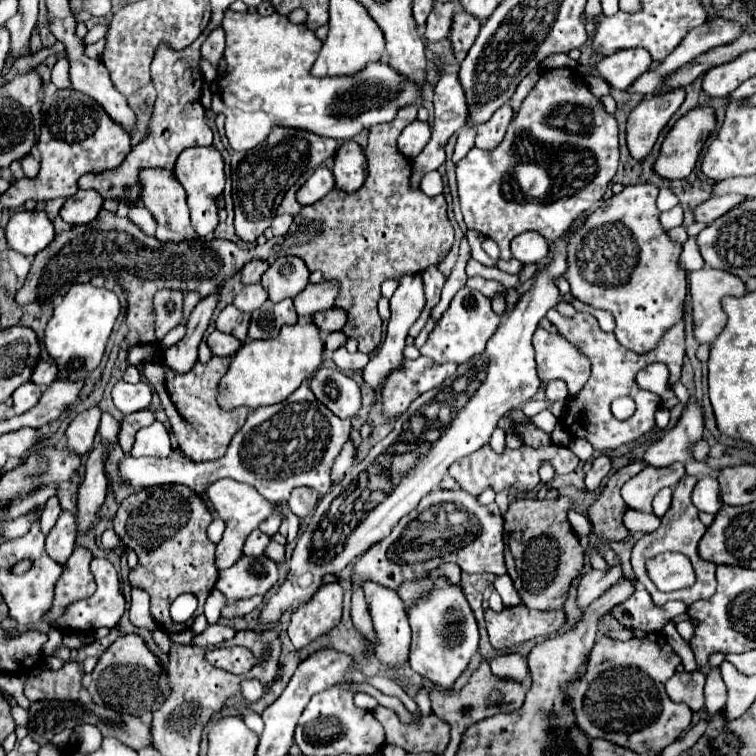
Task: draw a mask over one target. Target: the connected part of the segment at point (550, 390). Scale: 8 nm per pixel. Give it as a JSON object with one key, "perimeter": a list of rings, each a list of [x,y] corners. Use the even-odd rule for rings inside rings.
{"perimeter":[[[560,380],[548,382],[548,386],[546,386],[546,398],[548,398],[550,402],[558,402],[558,400],[566,400],[566,398],[568,398],[568,390],[566,390],[564,382],[560,382]]]}

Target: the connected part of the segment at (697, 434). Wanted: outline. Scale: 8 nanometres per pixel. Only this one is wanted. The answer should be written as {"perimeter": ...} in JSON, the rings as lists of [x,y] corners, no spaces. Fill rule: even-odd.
{"perimeter":[[[690,396],[678,422],[646,448],[642,460],[656,468],[668,466],[672,462],[682,462],[690,474],[714,476],[716,472],[710,468],[710,464],[692,462],[690,458],[690,446],[702,438],[702,430],[704,426],[700,402],[694,396]]]}

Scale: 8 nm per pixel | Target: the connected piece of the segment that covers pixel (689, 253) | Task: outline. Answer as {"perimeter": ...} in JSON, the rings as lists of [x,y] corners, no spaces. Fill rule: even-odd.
{"perimeter":[[[690,238],[686,244],[684,244],[684,250],[680,254],[680,270],[684,270],[686,274],[692,272],[692,270],[698,270],[704,266],[704,260],[698,252],[698,246],[696,246],[696,238]]]}

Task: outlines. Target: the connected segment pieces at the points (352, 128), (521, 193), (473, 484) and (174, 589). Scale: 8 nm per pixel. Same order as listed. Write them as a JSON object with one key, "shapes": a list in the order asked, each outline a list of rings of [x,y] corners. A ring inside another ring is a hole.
{"shapes":[[[[226,8],[222,28],[226,32],[224,60],[228,62],[228,70],[224,76],[218,76],[210,86],[210,108],[212,112],[226,116],[226,136],[234,150],[254,150],[268,138],[272,126],[306,128],[324,138],[350,140],[374,124],[394,120],[396,112],[402,106],[408,106],[422,96],[420,86],[408,82],[384,62],[368,64],[362,72],[348,78],[314,78],[310,74],[310,68],[316,62],[323,43],[316,38],[314,30],[308,30],[304,24],[292,24],[286,16],[278,12],[270,16],[260,16],[258,12],[240,14]]],[[[550,68],[542,72],[536,86],[528,92],[500,146],[494,150],[472,148],[456,166],[458,196],[464,222],[470,230],[482,232],[486,238],[498,242],[502,260],[510,260],[510,242],[514,236],[534,230],[548,242],[560,238],[570,224],[602,200],[608,182],[618,168],[618,124],[612,114],[604,110],[580,74],[572,68]]],[[[550,444],[550,446],[540,446],[540,448],[532,448],[532,446],[520,446],[516,450],[506,448],[502,454],[494,452],[490,446],[482,446],[478,452],[454,462],[450,466],[450,476],[458,482],[458,486],[462,490],[466,490],[472,496],[482,494],[486,488],[492,488],[494,492],[500,492],[504,488],[516,488],[520,492],[532,492],[538,488],[540,484],[540,476],[538,470],[542,464],[550,464],[554,468],[556,474],[570,474],[576,466],[578,466],[578,456],[568,450],[566,446],[558,446],[558,444]]],[[[154,486],[138,490],[120,504],[114,516],[114,532],[138,554],[138,564],[130,570],[130,584],[144,588],[150,594],[150,614],[164,632],[174,634],[188,630],[194,618],[202,614],[204,602],[216,584],[216,546],[206,536],[206,528],[212,520],[204,500],[192,494],[188,486]],[[184,592],[196,596],[198,607],[188,622],[174,624],[170,618],[170,604]]]]}

